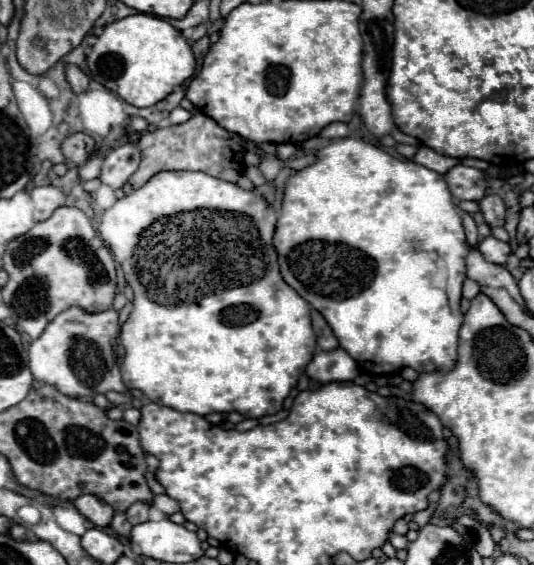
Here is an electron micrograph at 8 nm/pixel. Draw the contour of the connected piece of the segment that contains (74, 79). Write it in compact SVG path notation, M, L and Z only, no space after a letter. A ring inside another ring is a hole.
M66 66L66 78L74 90L74 94L82 94L88 90L88 76L78 66Z

